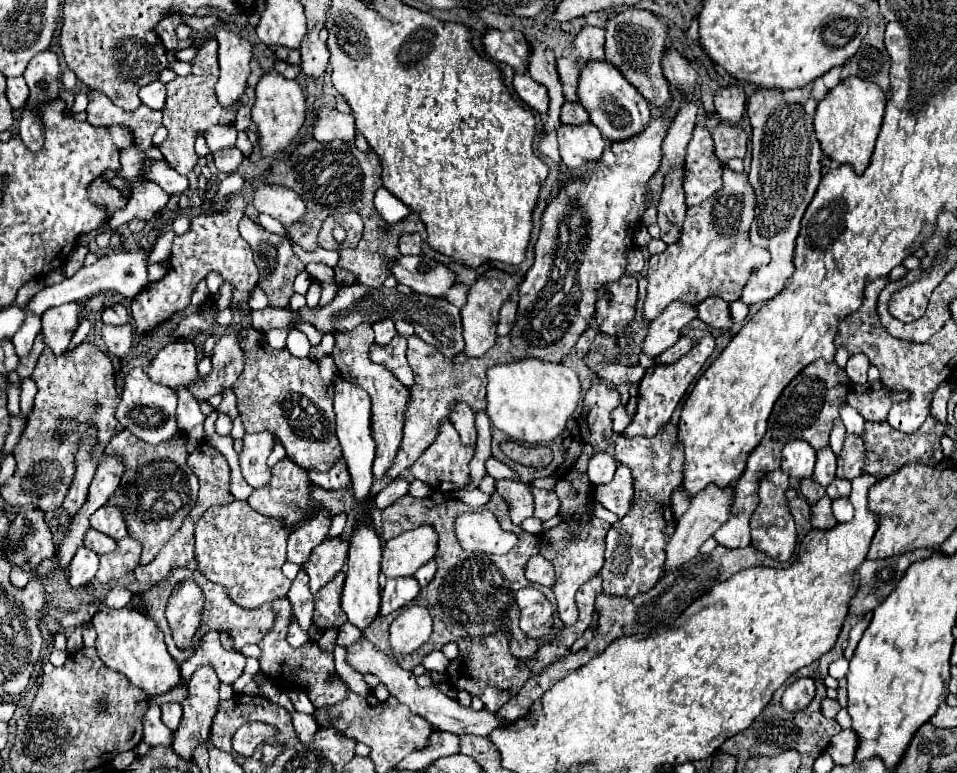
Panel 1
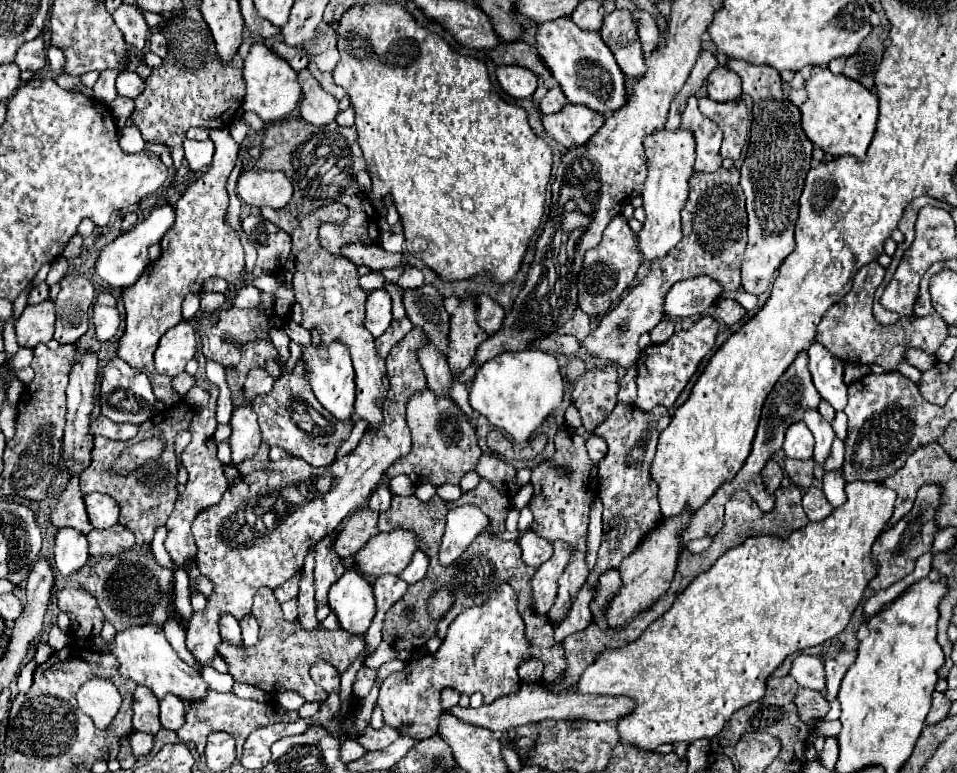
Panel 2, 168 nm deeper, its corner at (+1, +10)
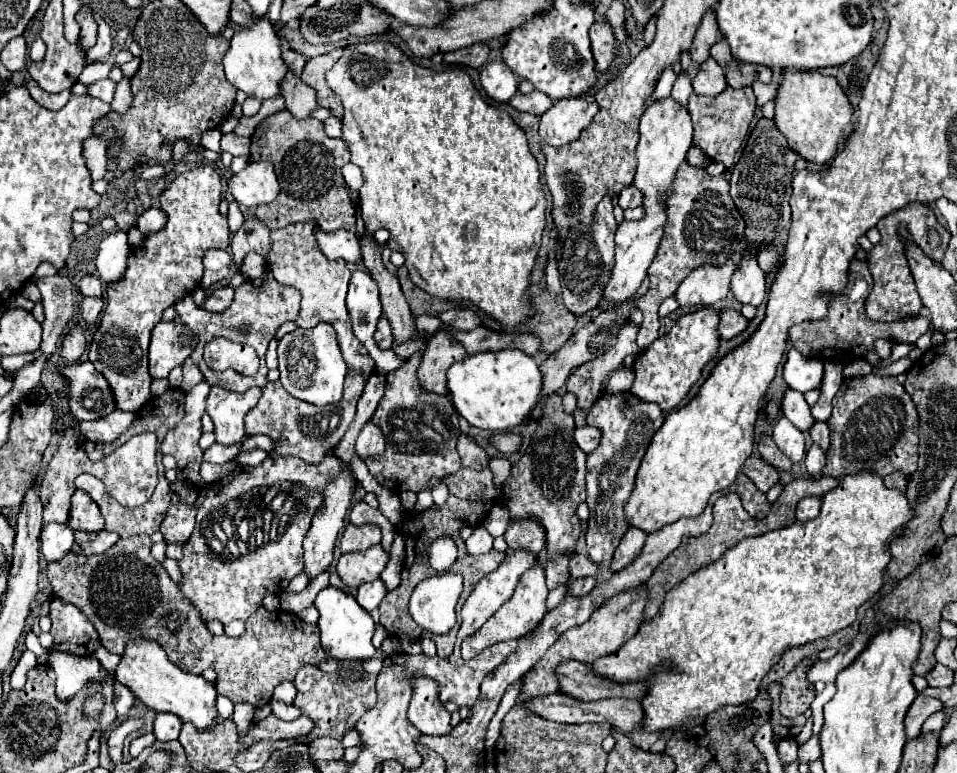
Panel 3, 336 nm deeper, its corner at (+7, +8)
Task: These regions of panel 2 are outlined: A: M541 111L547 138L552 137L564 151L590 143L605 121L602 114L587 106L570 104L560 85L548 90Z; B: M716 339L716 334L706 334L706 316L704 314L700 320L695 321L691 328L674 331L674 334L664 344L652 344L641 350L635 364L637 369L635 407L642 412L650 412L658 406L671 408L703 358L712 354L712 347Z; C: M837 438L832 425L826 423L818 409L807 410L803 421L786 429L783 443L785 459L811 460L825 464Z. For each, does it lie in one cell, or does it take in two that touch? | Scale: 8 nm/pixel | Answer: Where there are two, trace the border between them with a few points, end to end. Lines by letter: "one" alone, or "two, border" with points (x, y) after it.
A: two, border (569, 103), (555, 113), (544, 115)
B: one
C: two, border (803, 421), (814, 440), (812, 458)

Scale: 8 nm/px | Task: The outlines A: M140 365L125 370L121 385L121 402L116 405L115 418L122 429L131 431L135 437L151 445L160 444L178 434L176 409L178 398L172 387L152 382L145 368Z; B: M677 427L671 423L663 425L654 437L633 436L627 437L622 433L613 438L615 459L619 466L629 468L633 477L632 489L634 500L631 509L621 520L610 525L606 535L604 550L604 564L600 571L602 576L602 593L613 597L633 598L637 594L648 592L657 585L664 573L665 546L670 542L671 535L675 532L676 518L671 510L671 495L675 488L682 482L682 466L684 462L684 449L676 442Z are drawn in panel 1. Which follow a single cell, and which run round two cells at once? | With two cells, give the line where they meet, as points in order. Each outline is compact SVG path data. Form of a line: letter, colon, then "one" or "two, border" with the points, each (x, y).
A: one
B: one

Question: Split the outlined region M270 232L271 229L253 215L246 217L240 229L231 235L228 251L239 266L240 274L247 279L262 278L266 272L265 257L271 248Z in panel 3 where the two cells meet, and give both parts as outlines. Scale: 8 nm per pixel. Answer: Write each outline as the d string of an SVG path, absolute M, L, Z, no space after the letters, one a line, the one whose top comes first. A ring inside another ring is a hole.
M257 216L246 217L240 229L231 235L228 251L233 262L238 266L242 265L243 259L249 253L266 257L271 248L270 232L271 229Z
M249 253L243 259L242 265L239 266L239 272L247 279L262 278L267 269L267 260L265 257L256 253Z

